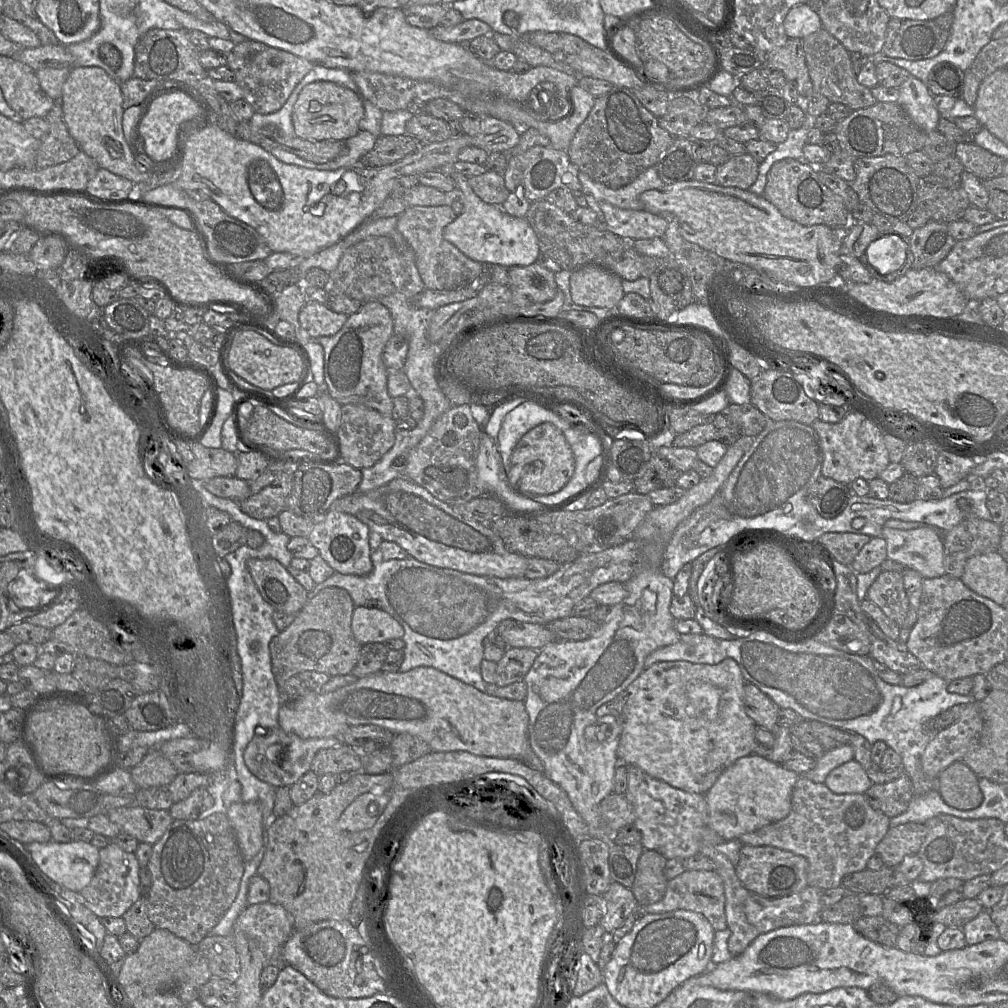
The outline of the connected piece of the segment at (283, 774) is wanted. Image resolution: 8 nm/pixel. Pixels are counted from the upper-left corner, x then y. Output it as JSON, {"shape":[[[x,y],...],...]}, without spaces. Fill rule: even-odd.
{"shape":[[[261,726],[256,728],[256,735],[246,746],[243,758],[249,771],[259,780],[278,787],[291,787],[310,771],[315,755],[323,749],[345,745],[340,737],[302,739],[285,732],[281,727],[267,731]]]}

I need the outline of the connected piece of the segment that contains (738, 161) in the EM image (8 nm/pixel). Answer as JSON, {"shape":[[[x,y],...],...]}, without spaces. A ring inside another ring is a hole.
{"shape":[[[748,153],[733,155],[728,160],[717,166],[715,184],[723,187],[735,187],[749,190],[758,176],[757,163]]]}

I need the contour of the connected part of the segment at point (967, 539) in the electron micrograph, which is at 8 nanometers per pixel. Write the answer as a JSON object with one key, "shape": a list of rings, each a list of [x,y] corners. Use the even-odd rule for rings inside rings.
{"shape":[[[964,498],[959,499],[958,504],[964,512],[964,519],[954,528],[943,533],[943,544],[945,573],[960,579],[963,575],[966,561],[969,558],[975,555],[999,551],[1001,525],[978,518],[972,512],[970,503]]]}

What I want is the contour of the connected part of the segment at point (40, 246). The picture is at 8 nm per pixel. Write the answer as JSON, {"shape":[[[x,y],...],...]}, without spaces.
{"shape":[[[46,236],[39,237],[29,255],[38,270],[59,269],[68,250],[69,248],[59,237]]]}

